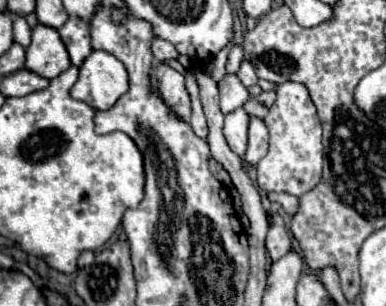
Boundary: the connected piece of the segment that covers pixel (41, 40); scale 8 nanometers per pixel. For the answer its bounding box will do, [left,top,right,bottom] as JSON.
[25,24,71,80]

